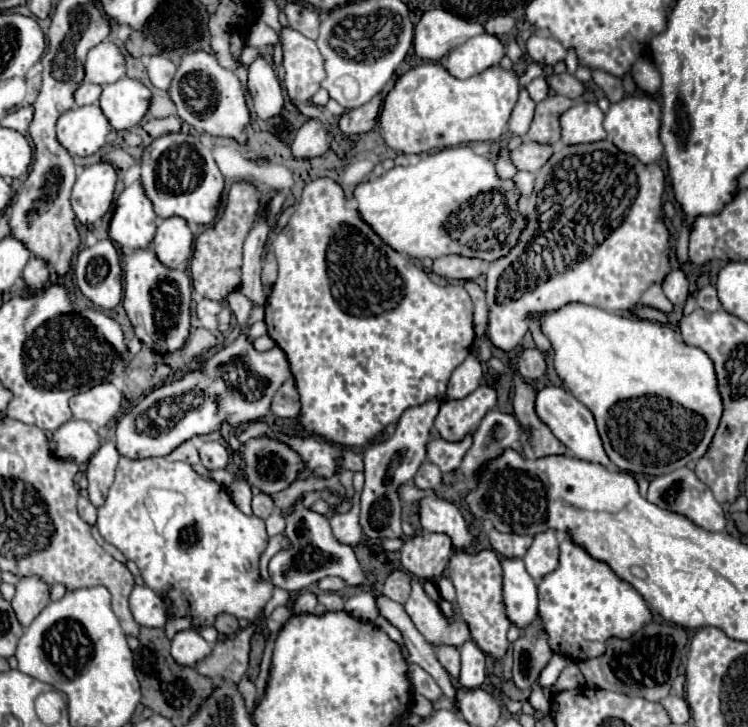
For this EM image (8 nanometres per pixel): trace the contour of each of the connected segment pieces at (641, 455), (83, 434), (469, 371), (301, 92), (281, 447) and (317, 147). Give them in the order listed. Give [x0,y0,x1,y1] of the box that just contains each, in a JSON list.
[[529,303,723,477],[51,419,101,465],[447,351,485,399],[279,27,325,101],[243,435,307,495],[291,119,329,157]]

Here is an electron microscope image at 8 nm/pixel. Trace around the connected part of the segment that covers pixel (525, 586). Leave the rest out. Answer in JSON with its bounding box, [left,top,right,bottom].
[503,557,537,629]

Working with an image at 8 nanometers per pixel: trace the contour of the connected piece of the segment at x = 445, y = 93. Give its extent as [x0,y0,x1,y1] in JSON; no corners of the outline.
[377,63,519,153]

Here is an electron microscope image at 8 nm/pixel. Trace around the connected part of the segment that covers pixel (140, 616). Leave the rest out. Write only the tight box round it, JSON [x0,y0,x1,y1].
[129,585,167,627]

